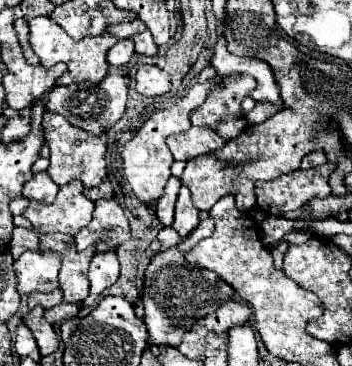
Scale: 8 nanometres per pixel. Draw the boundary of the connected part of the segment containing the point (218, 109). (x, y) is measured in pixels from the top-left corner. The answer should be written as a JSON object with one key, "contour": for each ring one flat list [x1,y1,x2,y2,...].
{"contour":[[237,75,235,79,227,77,223,81,223,87,217,87,211,91,207,101,191,111,191,123,195,127,211,127,217,129,217,125,233,115,241,117,241,101,255,89,255,81,251,77]]}

